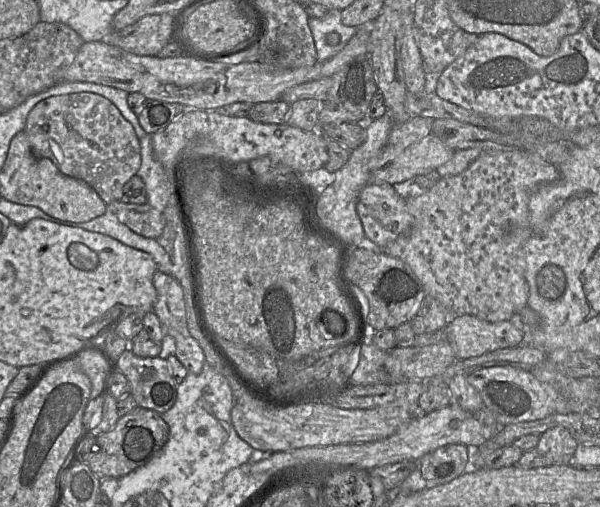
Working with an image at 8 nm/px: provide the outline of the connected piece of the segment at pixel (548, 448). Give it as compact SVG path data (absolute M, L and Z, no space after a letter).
M553 427L540 435L536 450L544 456L550 458L552 463L548 464L548 467L552 465L568 465L578 445L579 443L577 442L577 440L566 428Z

